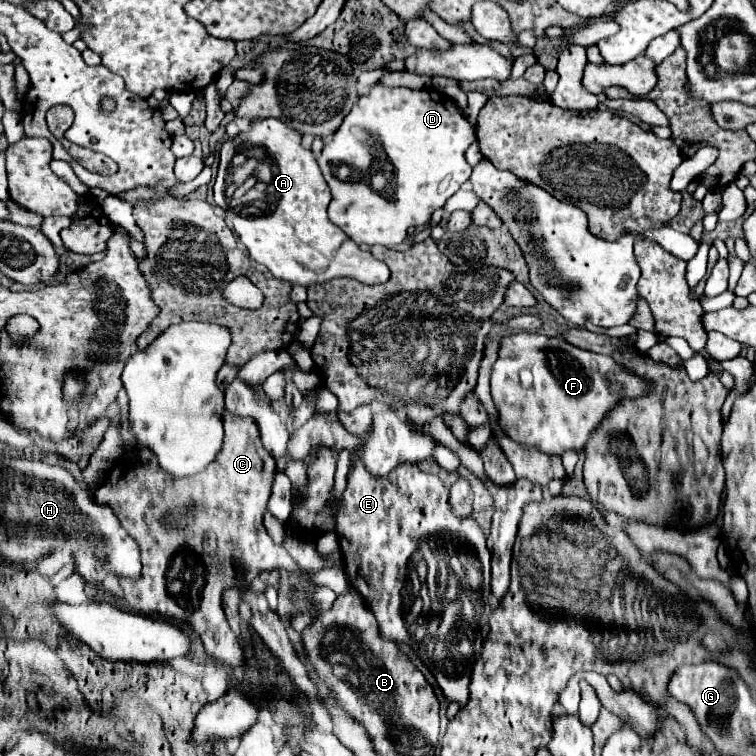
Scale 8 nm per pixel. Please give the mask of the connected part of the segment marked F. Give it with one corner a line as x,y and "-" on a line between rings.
515,332
501,340
489,384
503,434
525,448
537,448
549,456
561,456
567,450
579,452
589,440
593,428
603,420
613,404
621,402
621,398
641,396
649,386
641,378
617,366
609,356
581,350
563,338
545,336
539,332

